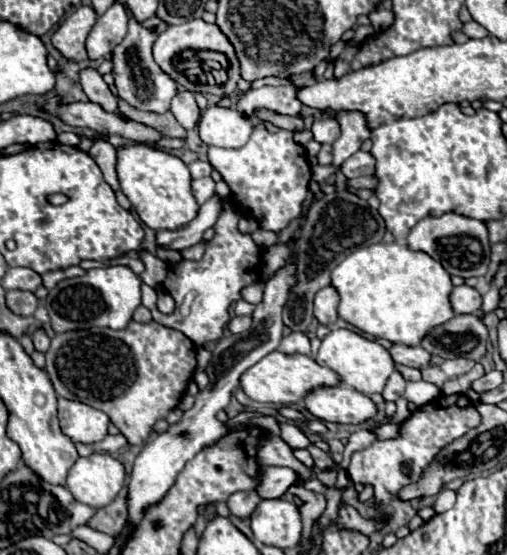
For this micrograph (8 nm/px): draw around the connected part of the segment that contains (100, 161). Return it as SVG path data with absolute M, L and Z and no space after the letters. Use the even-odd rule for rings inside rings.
M97 140L97 142L93 144L93 148L91 148L89 154L91 154L93 160L97 162L97 166L101 168L105 182L117 192L117 190L119 190L119 180L117 180L117 174L115 174L115 152L117 152L117 150L115 150L109 142Z

